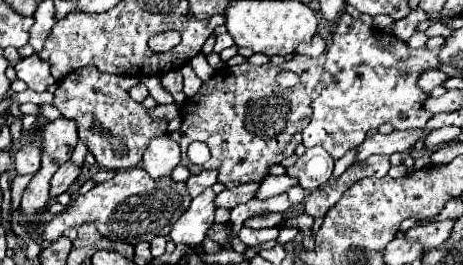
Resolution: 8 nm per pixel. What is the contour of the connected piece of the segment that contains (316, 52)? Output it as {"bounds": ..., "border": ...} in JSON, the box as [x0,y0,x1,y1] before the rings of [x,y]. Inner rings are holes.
{"bounds":[296,36,326,58],"border":[[[314,36],[308,44],[300,44],[296,48],[298,54],[304,54],[304,56],[312,56],[312,58],[318,58],[326,48],[326,42],[320,38],[320,36]]]}

